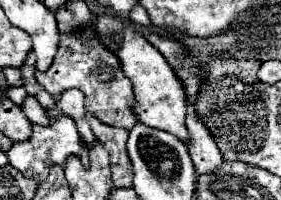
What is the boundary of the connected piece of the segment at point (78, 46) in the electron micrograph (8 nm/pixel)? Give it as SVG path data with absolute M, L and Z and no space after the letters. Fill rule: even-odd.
M95 20L91 26L79 28L77 32L59 32L61 44L57 48L57 56L53 64L45 72L35 70L37 82L51 94L59 96L63 90L77 88L85 94L85 106L89 112L93 112L103 124L109 126L121 126L121 128L133 128L137 122L137 114L133 112L133 88L131 82L125 78L123 68L119 64L119 58L105 48L103 40L97 36Z

